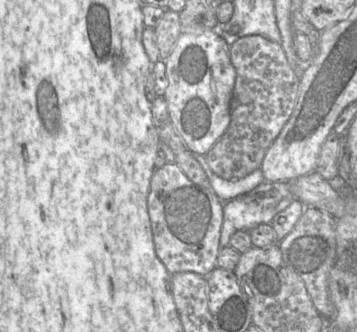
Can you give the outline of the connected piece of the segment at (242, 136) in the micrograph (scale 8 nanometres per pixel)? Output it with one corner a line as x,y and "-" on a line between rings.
261,35
245,36
234,42
230,59
236,72
230,123
205,155
210,169
227,180
243,178
261,168
268,148
293,112
301,76
289,65
282,45

